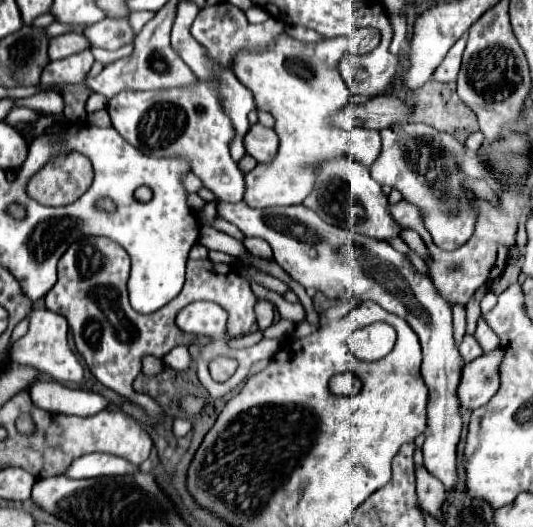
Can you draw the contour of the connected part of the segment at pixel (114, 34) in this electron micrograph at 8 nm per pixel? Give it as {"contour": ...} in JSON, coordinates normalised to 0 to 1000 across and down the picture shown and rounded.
{"contour":[[[193,36],[186,44],[167,47],[156,59],[159,70],[167,70],[167,93],[174,89],[189,89],[189,93],[223,93],[227,85],[235,85],[235,78],[250,78],[253,63],[246,59],[238,36]]]}

